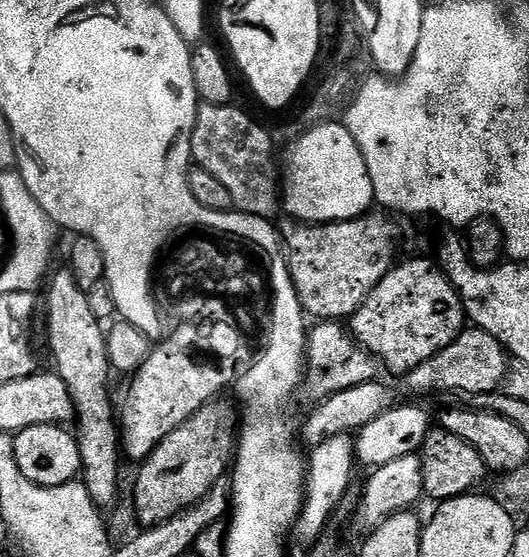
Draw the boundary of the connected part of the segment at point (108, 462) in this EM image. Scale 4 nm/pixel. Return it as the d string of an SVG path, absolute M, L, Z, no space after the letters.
M71 271L51 274L48 285L48 349L52 352L54 371L66 383L70 391L70 399L76 408L74 418L74 436L76 438L76 450L79 453L80 472L82 484L92 502L101 510L108 511L116 499L120 487L120 461L122 462L122 445L118 440L118 421L112 417L112 399L108 395L108 352L106 351L106 329L96 318L92 310L92 301L89 294L77 284Z

